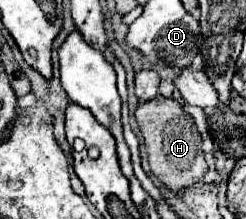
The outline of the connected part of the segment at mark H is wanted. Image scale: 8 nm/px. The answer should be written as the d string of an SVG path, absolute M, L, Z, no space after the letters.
M156 95L154 99L140 103L136 109L136 119L146 143L148 161L152 167L152 173L170 189L170 191L182 191L200 181L208 167L202 153L202 137L196 129L194 119L184 111L184 105L178 103L172 97Z

